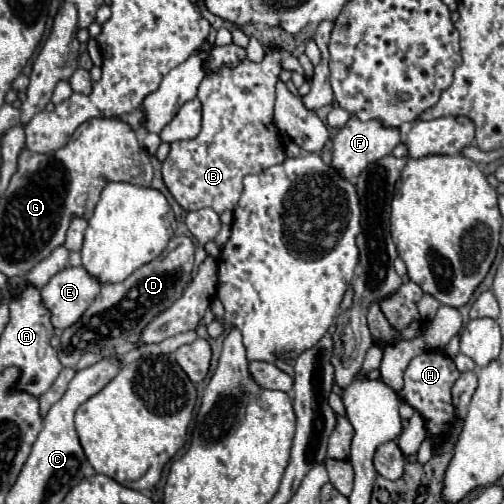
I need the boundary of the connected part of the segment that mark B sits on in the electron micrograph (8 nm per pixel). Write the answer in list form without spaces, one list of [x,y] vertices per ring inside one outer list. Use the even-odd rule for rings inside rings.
[[[270,49],[262,63],[242,61],[236,69],[222,67],[222,71],[204,77],[198,89],[198,99],[202,103],[202,131],[192,141],[178,141],[170,145],[170,153],[162,163],[162,177],[168,191],[186,211],[196,211],[202,207],[218,209],[218,213],[226,209],[234,209],[242,195],[242,179],[248,173],[262,173],[264,169],[278,165],[286,159],[284,145],[278,141],[278,129],[272,123],[274,111],[274,87],[278,81],[280,67],[280,51]]]

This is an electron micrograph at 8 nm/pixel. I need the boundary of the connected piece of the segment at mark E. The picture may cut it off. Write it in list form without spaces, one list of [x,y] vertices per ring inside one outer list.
[[[66,267],[58,271],[44,287],[42,301],[52,313],[56,329],[74,325],[100,291],[100,281],[84,267]]]

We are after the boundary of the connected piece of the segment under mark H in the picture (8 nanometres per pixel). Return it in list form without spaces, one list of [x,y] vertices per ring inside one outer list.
[[[430,351],[426,355],[414,357],[406,371],[404,371],[404,389],[398,393],[402,399],[406,399],[408,405],[412,405],[416,411],[422,411],[422,417],[426,419],[426,429],[428,435],[434,435],[442,423],[450,423],[450,415],[454,415],[454,405],[452,405],[452,385],[456,383],[460,371],[456,369],[454,361],[444,355],[442,351]]]

